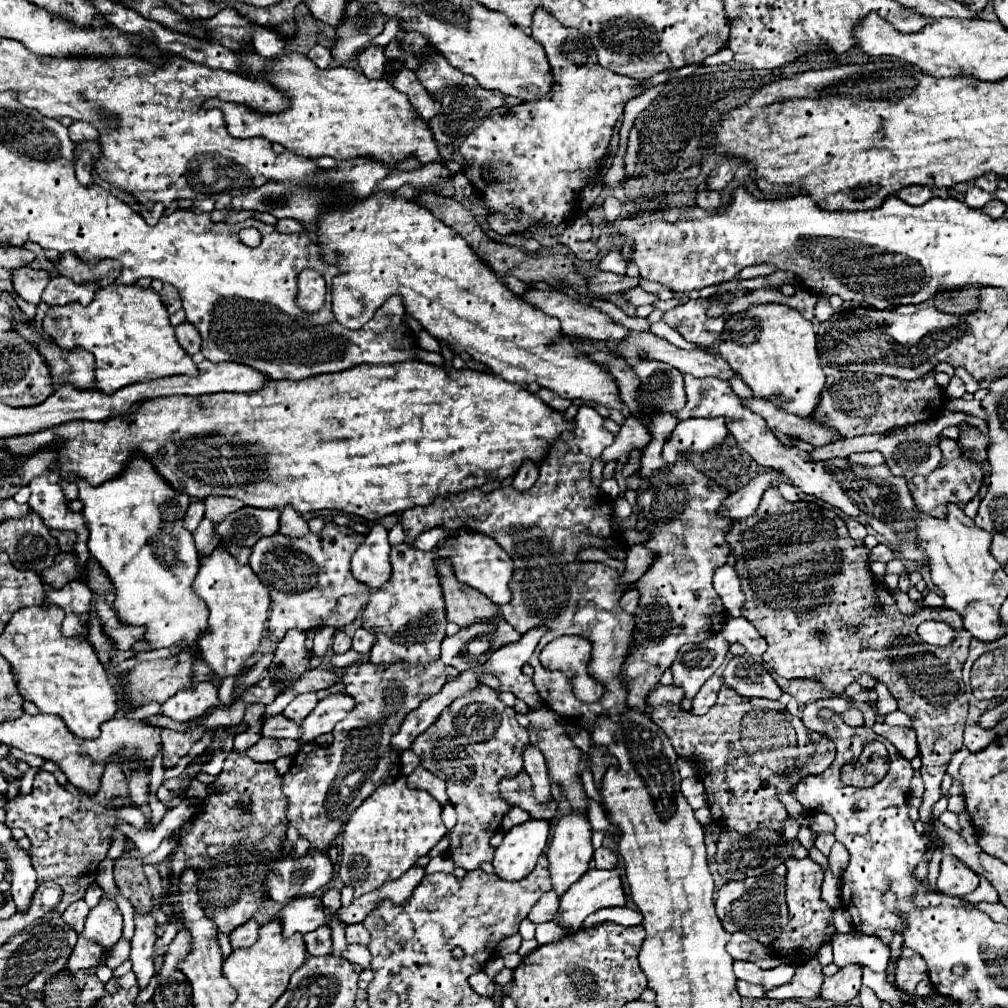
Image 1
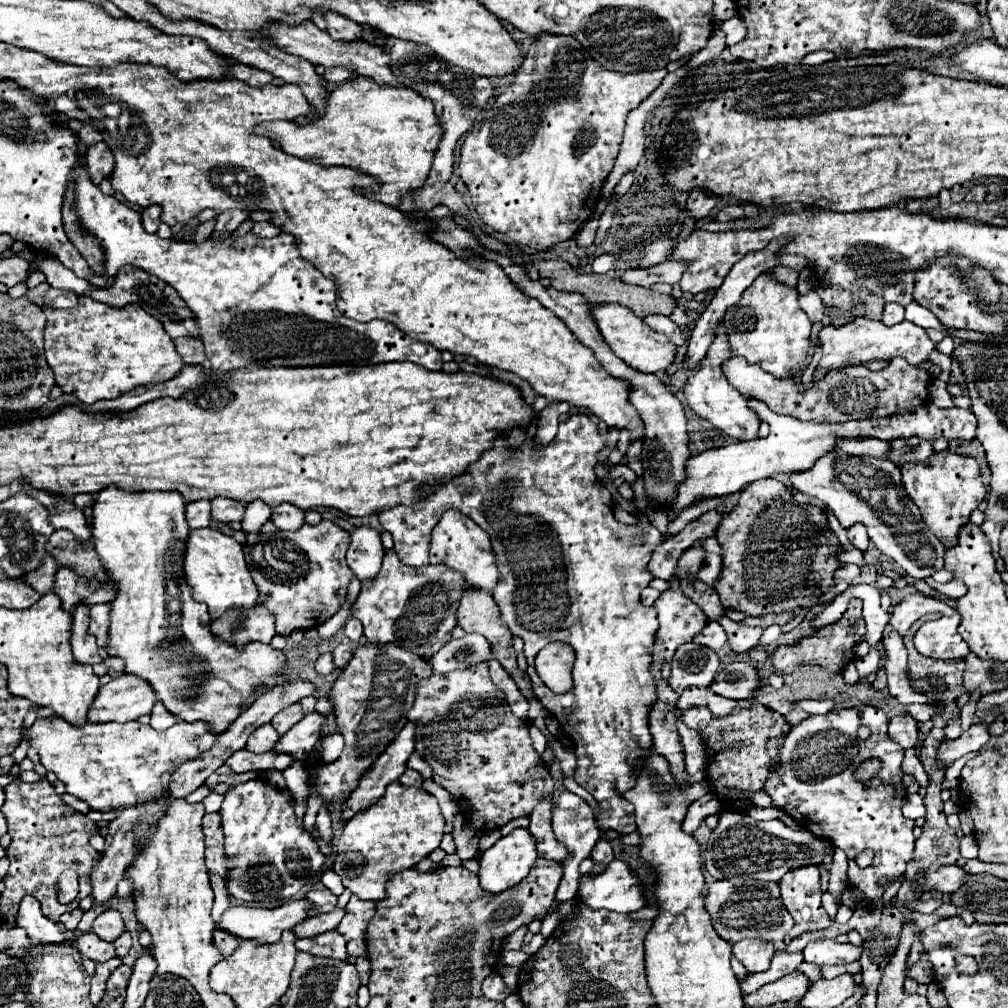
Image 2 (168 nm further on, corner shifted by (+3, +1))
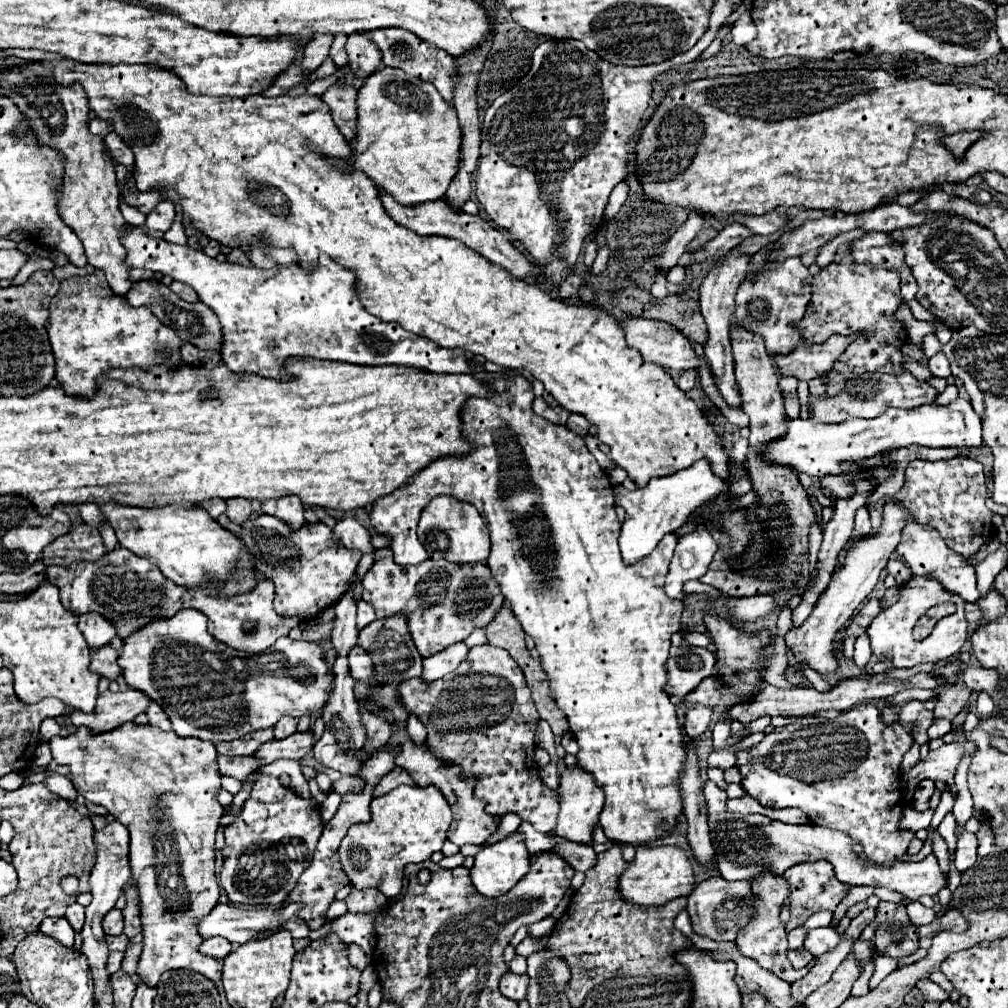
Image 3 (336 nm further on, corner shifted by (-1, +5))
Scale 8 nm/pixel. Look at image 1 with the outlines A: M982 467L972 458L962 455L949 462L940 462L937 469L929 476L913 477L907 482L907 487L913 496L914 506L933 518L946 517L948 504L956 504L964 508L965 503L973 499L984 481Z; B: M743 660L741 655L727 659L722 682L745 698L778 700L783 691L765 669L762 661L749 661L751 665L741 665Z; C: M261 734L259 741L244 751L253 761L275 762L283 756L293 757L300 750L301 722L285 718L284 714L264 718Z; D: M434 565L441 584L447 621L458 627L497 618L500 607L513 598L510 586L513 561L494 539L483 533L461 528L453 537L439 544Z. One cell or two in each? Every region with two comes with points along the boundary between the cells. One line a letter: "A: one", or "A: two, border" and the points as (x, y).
A: one
B: one
C: two, border (262, 736), (287, 737), (297, 740)
D: two, border (437, 556), (443, 555), (452, 564), (454, 575), (459, 580), (476, 588), (499, 607)

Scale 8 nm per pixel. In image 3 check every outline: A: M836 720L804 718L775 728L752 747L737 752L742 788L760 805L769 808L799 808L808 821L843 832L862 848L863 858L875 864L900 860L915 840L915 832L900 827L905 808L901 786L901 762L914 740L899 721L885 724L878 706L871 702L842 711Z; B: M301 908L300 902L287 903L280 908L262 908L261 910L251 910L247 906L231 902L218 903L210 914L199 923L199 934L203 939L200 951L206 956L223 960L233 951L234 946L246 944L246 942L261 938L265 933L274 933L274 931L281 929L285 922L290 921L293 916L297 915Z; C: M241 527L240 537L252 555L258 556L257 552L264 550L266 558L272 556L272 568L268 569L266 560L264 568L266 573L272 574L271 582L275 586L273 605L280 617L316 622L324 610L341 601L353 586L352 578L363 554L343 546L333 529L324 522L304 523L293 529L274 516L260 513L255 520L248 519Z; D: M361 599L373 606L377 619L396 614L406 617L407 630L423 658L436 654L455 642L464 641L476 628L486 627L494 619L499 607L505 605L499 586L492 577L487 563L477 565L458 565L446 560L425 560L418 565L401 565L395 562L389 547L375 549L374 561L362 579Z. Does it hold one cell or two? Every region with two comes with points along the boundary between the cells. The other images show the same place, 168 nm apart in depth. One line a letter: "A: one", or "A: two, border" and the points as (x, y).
A: one
B: two, border (203, 939), (220, 935), (234, 945)
C: one
D: one

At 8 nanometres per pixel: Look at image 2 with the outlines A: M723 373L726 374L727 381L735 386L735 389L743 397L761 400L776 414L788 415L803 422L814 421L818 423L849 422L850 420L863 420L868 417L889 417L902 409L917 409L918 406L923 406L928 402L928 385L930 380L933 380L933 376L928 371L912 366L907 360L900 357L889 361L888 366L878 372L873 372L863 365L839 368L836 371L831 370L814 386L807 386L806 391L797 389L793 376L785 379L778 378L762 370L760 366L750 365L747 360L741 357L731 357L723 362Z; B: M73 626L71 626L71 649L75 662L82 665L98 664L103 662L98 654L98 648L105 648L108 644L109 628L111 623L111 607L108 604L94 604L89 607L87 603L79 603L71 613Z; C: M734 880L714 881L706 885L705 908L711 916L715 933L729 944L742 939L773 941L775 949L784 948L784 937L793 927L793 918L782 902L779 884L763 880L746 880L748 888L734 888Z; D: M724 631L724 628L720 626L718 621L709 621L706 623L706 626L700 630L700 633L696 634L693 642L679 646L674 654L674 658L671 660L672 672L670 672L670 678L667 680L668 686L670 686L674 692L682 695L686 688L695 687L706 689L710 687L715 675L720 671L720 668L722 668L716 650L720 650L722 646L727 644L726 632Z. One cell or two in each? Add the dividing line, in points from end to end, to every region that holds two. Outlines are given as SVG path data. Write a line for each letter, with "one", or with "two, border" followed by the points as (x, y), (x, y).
A: one
B: two, border (90, 607), (87, 631), (95, 638), (98, 647)
C: one
D: two, border (692, 642), (701, 646), (706, 645), (715, 651)

